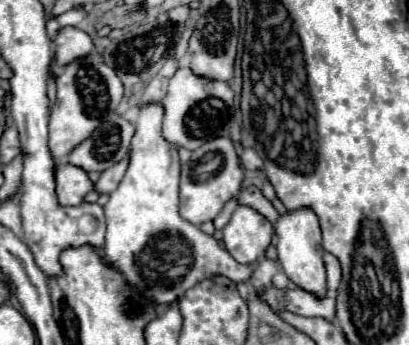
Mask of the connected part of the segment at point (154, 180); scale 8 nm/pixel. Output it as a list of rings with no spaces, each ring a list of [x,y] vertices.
[[[160,102],[140,106],[126,174],[104,206],[104,258],[126,276],[134,290],[148,294],[158,304],[172,304],[186,290],[194,288],[198,280],[206,280],[206,276],[226,276],[234,282],[244,282],[250,278],[252,266],[238,264],[214,236],[204,234],[178,214],[180,158],[178,148],[162,136],[162,116],[164,108]]]

